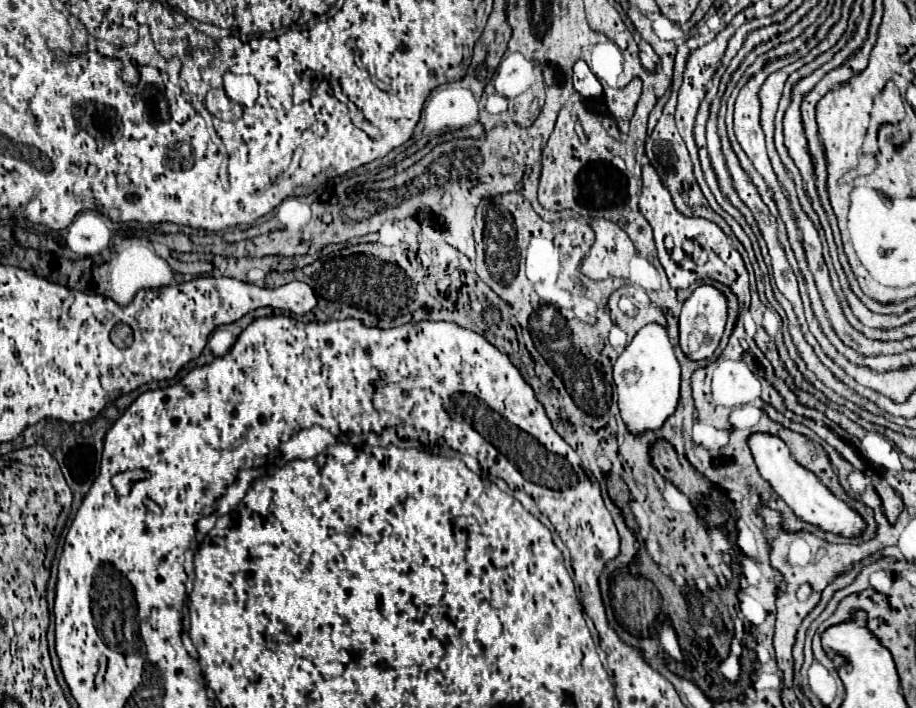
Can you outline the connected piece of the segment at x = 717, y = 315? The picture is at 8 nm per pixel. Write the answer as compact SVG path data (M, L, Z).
M710 284L698 286L692 292L692 296L684 302L682 314L680 314L680 348L682 348L682 352L690 360L706 360L708 356L712 356L724 334L726 318L728 318L726 296Z

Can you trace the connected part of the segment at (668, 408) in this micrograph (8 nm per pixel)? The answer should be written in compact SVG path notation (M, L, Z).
M648 324L634 336L614 364L614 384L618 390L618 408L628 432L640 436L664 426L664 422L676 412L680 398L680 364L664 326Z

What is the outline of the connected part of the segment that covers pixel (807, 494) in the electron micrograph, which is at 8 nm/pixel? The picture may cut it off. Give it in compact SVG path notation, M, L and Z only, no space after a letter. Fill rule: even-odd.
M752 434L748 444L750 444L752 456L756 460L756 466L758 466L760 474L762 474L762 478L770 482L774 492L792 508L792 512L796 514L798 520L814 524L822 532L832 532L832 534L838 534L838 536L844 536L844 538L856 538L856 536L864 534L866 522L862 520L862 516L856 510L852 510L846 502L836 498L818 480L818 476L814 472L800 466L792 458L788 446L780 438L772 436L772 434Z

